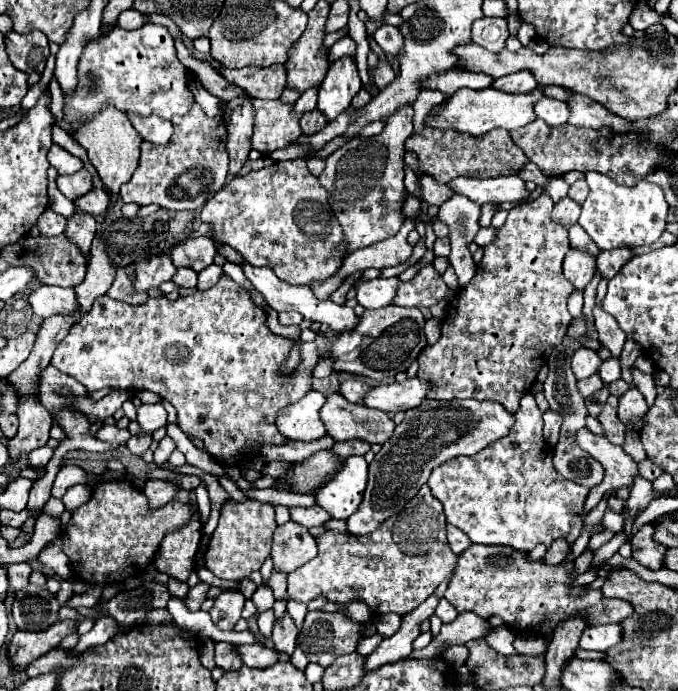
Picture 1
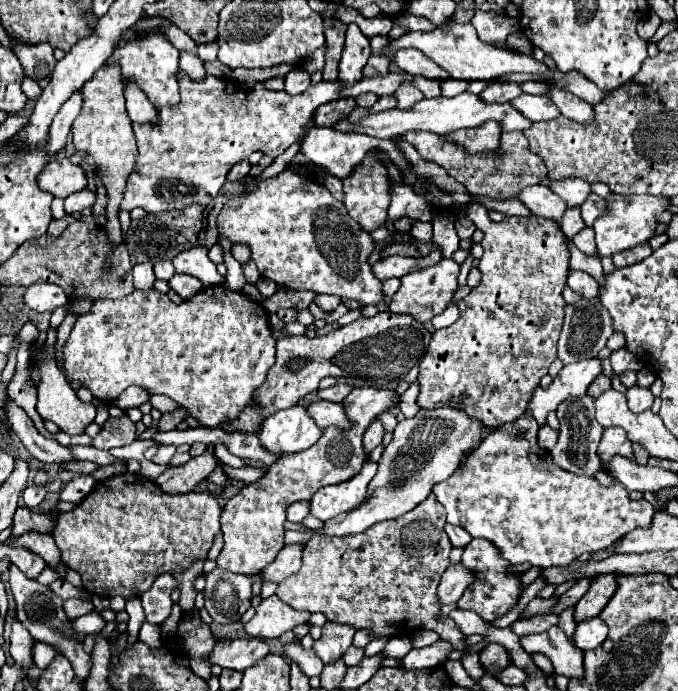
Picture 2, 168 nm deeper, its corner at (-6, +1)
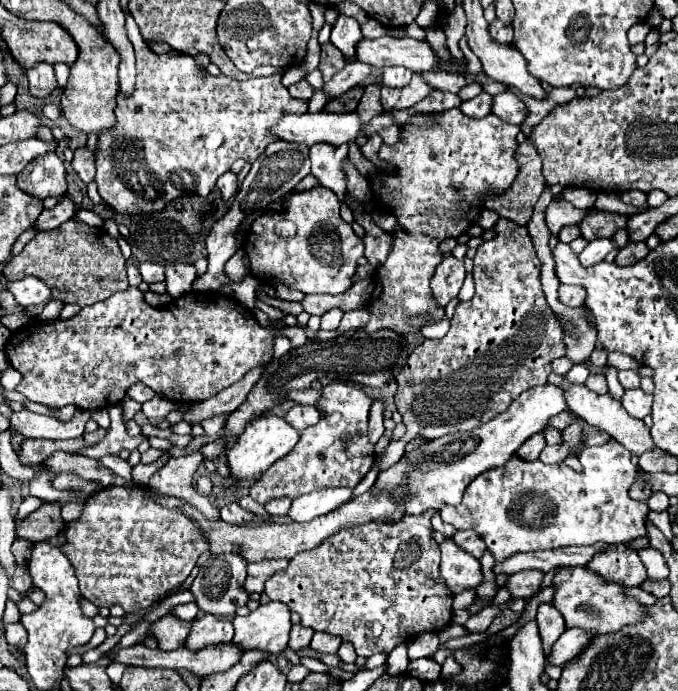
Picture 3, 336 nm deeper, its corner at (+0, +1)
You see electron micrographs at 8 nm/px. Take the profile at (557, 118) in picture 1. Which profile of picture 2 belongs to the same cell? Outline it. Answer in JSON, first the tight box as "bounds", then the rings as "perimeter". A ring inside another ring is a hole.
{"bounds":[511,94,561,122],"perimeter":[[[521,94],[519,98],[511,100],[511,106],[517,108],[527,120],[531,122],[541,122],[541,120],[553,120],[561,112],[551,104],[549,98],[545,96],[533,96],[533,94]]]}

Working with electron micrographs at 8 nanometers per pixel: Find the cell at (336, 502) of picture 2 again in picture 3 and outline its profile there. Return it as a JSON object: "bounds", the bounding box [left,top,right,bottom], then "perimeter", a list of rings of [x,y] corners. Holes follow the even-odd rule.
{"bounds":[289,488,353,522],"perimeter":[[[321,488],[293,500],[289,508],[289,518],[295,522],[309,522],[317,516],[329,514],[331,510],[343,506],[353,496],[353,488]]]}

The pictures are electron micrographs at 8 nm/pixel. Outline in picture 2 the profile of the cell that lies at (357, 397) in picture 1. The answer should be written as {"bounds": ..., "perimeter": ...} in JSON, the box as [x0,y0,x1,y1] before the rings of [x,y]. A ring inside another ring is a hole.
{"bounds":[317,382,351,402],"perimeter":[[[339,382],[327,390],[317,390],[319,398],[329,400],[329,402],[343,402],[343,396],[347,396],[347,392],[351,392],[351,386],[343,384],[343,382]]]}

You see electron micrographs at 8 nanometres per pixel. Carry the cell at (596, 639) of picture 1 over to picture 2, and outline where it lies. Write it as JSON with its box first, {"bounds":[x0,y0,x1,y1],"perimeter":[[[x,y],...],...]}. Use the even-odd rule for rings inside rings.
{"bounds":[573,618,607,650],"perimeter":[[[587,618],[577,624],[573,632],[573,644],[579,650],[595,650],[603,640],[607,638],[607,624],[603,624],[601,618]]]}

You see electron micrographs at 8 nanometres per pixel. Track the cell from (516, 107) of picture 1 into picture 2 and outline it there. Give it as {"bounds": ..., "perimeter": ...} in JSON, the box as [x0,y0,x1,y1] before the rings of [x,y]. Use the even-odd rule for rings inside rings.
{"bounds":[333,92,531,138],"perimeter":[[[463,92],[455,98],[423,98],[421,102],[417,102],[413,108],[409,110],[399,110],[399,108],[391,108],[385,112],[377,112],[377,114],[367,114],[357,122],[349,122],[349,118],[341,118],[333,130],[337,132],[357,132],[357,134],[367,134],[373,138],[393,138],[393,136],[403,136],[409,130],[427,130],[433,134],[447,134],[459,128],[475,128],[487,120],[499,120],[499,124],[503,124],[503,130],[527,130],[531,124],[527,124],[527,120],[523,120],[523,116],[519,116],[519,112],[515,112],[515,108],[511,108],[511,104],[487,104],[483,102],[477,94],[469,94]]]}

